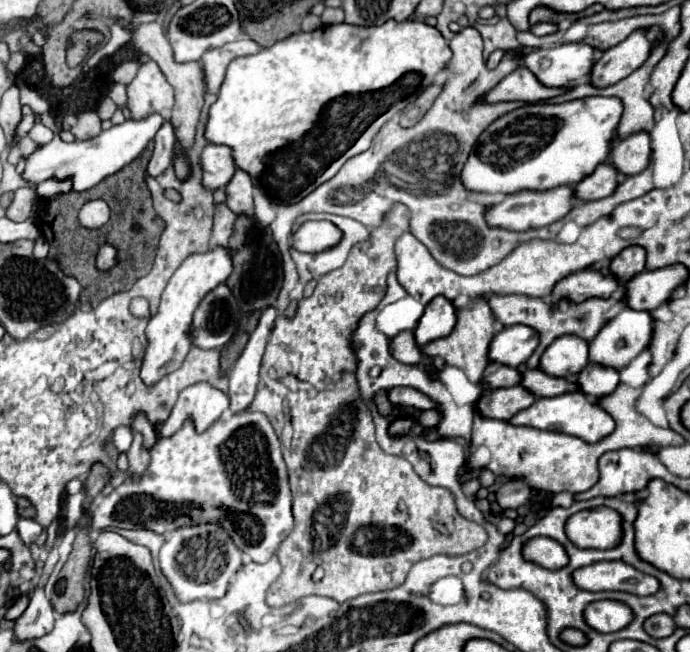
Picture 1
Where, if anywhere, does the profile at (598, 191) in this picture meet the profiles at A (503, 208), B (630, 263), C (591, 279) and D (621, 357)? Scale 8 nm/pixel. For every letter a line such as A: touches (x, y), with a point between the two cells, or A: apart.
A: touches (575, 193)
B: apart
C: apart
D: apart

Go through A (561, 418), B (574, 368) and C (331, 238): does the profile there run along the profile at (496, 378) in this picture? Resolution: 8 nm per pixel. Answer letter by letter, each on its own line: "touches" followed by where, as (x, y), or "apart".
A: apart
B: apart
C: apart

